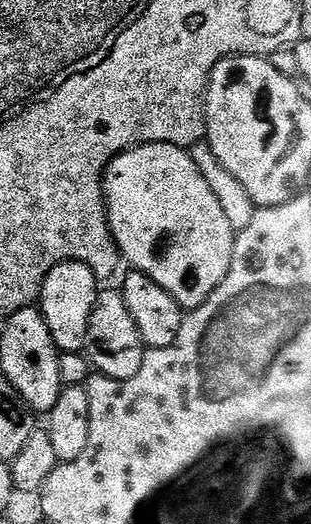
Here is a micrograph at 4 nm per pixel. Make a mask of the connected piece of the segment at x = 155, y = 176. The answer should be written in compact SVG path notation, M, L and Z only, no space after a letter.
M152 143L137 145L126 153L115 157L104 178L106 211L110 214L110 230L118 241L122 259L135 273L146 273L172 299L181 303L183 310L199 309L214 294L216 287L228 275L234 258L236 231L216 199L216 191L208 187L208 179L196 167L189 152L179 145Z

